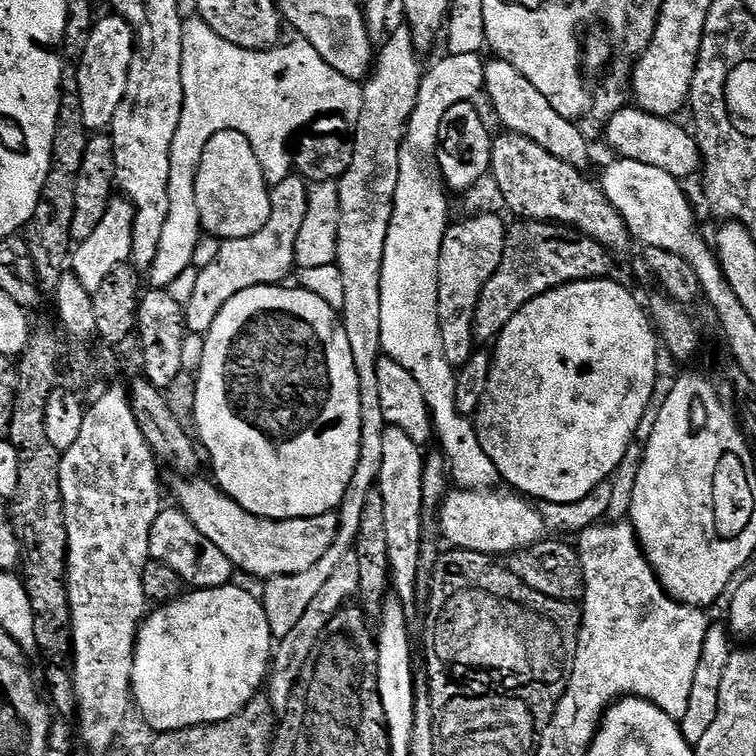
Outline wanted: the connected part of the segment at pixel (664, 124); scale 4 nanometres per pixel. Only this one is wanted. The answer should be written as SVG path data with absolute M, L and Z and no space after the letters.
M629 106L614 114L606 125L606 143L613 149L621 160L633 160L634 162L646 162L646 166L658 166L658 170L666 170L676 180L687 181L687 176L692 176L701 171L702 157L700 148L696 144L696 137L691 131L688 132L677 121L662 116L652 116L641 108Z

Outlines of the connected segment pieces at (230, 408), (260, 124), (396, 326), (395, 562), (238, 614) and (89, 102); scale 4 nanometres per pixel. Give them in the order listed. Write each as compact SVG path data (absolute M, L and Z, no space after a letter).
M267 284L242 290L242 294L234 294L234 298L230 298L230 302L222 306L222 314L214 318L214 326L210 326L210 330L204 336L205 353L202 355L199 373L195 377L198 440L203 451L208 451L208 456L212 459L211 475L215 483L220 491L234 498L238 506L267 520L289 520L336 512L346 494L346 486L350 486L350 478L354 478L354 466L358 466L360 453L362 410L358 370L354 366L354 354L350 350L350 338L346 338L344 321L338 315L337 309L326 306L326 302L318 298L318 294L310 294L299 286L288 287Z
M185 19L182 34L183 110L177 133L171 142L170 179L167 186L170 210L163 226L158 256L148 269L152 288L169 289L172 282L191 267L194 250L202 235L197 202L197 172L206 145L214 134L226 130L240 132L248 139L250 146L254 146L265 174L276 172L276 180L285 180L294 172L294 156L290 151L290 144L288 148L288 139L292 135L295 137L301 130L307 129L311 120L328 116L331 112L337 112L340 115L337 117L344 122L355 122L358 118L362 110L363 87L357 81L338 74L338 70L334 70L334 66L330 66L330 62L326 62L326 58L322 58L322 54L318 54L314 46L310 46L310 42L299 38L293 40L293 44L285 43L267 52L255 52L242 46L234 46L234 42L226 42L226 38L218 38L218 34L214 34L214 30L210 30L204 20Z
M478 52L445 55L443 59L425 71L418 90L418 102L408 119L406 146L400 149L394 214L390 218L390 230L386 234L386 246L382 254L380 347L383 355L398 362L398 366L410 370L418 386L422 386L422 394L426 394L428 410L432 413L432 427L438 440L440 436L439 451L448 461L451 483L464 490L484 490L499 485L500 475L494 462L486 458L482 442L478 442L475 423L469 417L458 414L458 406L454 402L457 369L446 362L438 322L438 258L444 234L450 227L448 200L444 197L445 189L428 177L420 155L435 149L438 126L442 126L442 118L446 118L446 110L450 110L450 106L475 101L475 96L484 92L486 60Z
M385 427L382 438L382 470L378 481L378 491L386 506L386 550L390 552L392 579L390 581L395 596L401 602L409 602L416 596L416 583L422 569L422 549L424 544L424 511L426 505L422 494L422 474L426 456L421 445L410 438L400 428Z
M229 582L221 588L197 588L185 591L183 596L172 600L168 604L161 604L155 610L149 611L140 626L140 634L136 638L136 657L132 671L132 698L135 707L140 708L144 720L153 728L153 733L173 732L183 728L197 728L200 724L217 724L234 714L241 712L265 687L266 677L270 669L273 656L274 637L270 630L270 622L266 618L266 610L259 599L256 600L244 588L235 588L235 583Z
M102 15L92 26L86 52L79 67L79 93L81 95L82 122L89 133L100 132L111 125L118 106L126 94L126 82L130 78L130 62L136 53L136 33L122 16Z

